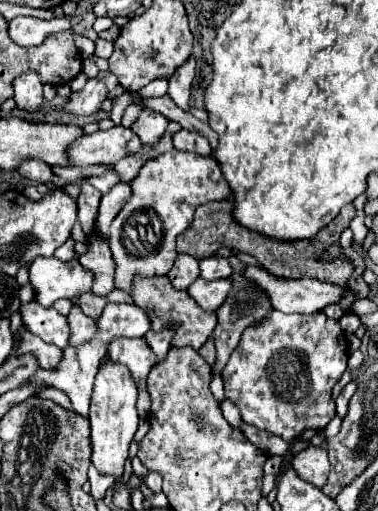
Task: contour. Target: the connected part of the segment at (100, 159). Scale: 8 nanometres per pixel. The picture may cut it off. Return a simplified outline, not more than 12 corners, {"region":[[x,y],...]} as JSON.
{"region":[[126,127],[82,135],[68,149],[70,165],[112,165],[138,153]]}

